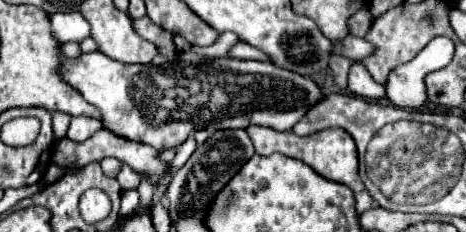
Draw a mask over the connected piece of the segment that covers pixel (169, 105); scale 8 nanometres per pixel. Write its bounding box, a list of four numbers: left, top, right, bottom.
[59,52,323,150]

